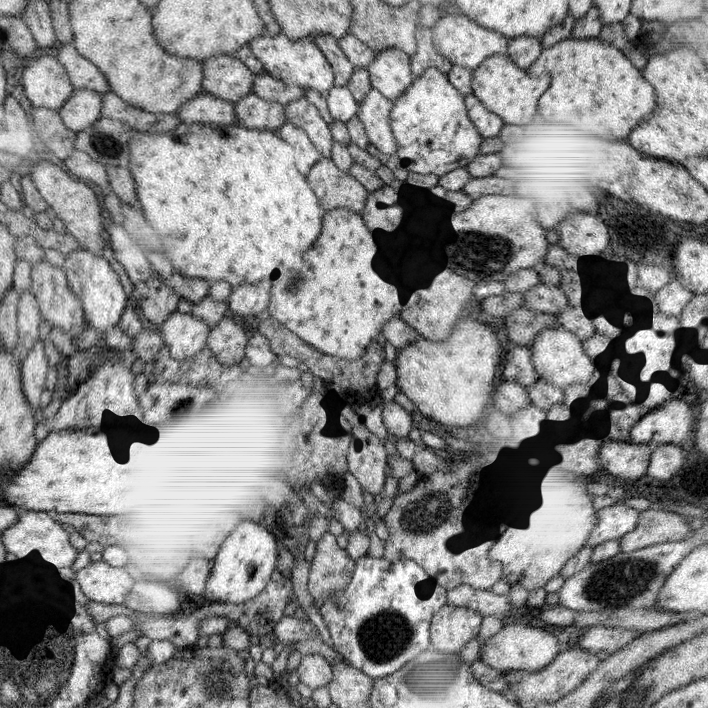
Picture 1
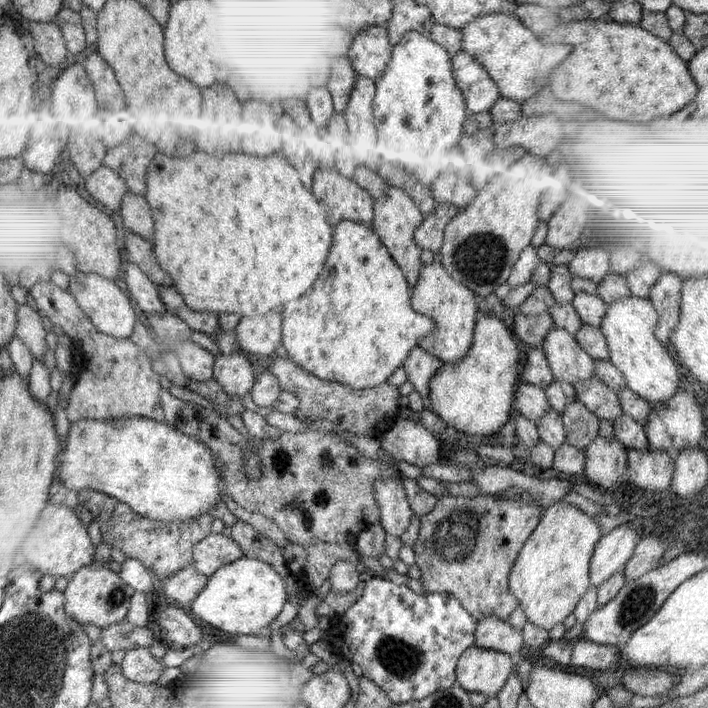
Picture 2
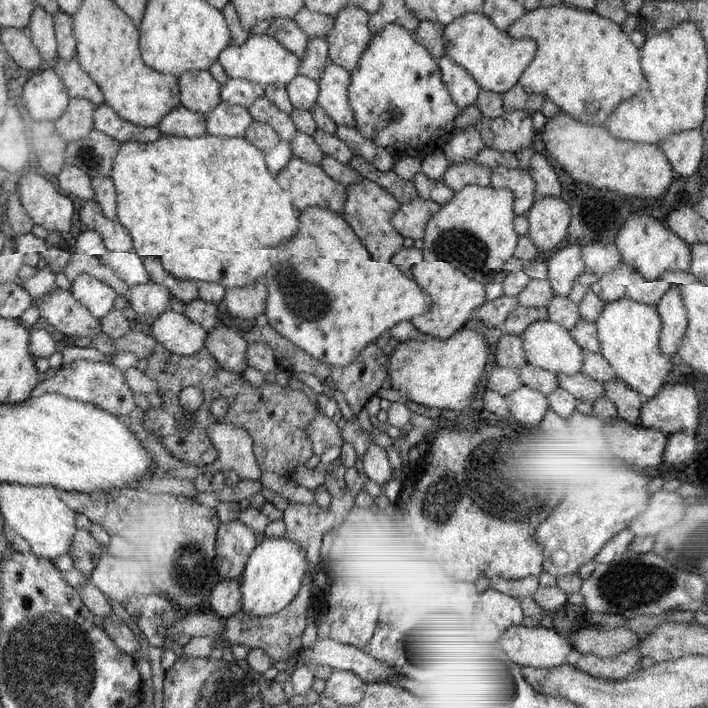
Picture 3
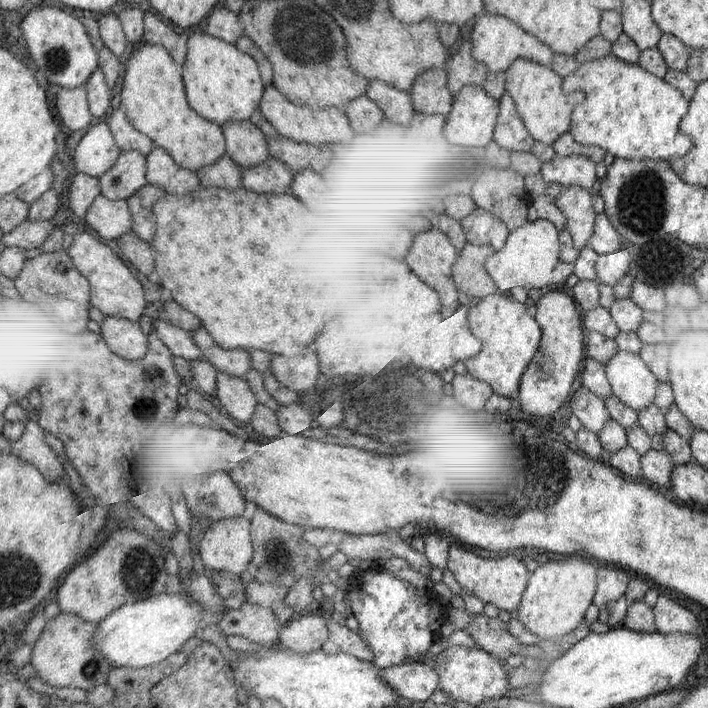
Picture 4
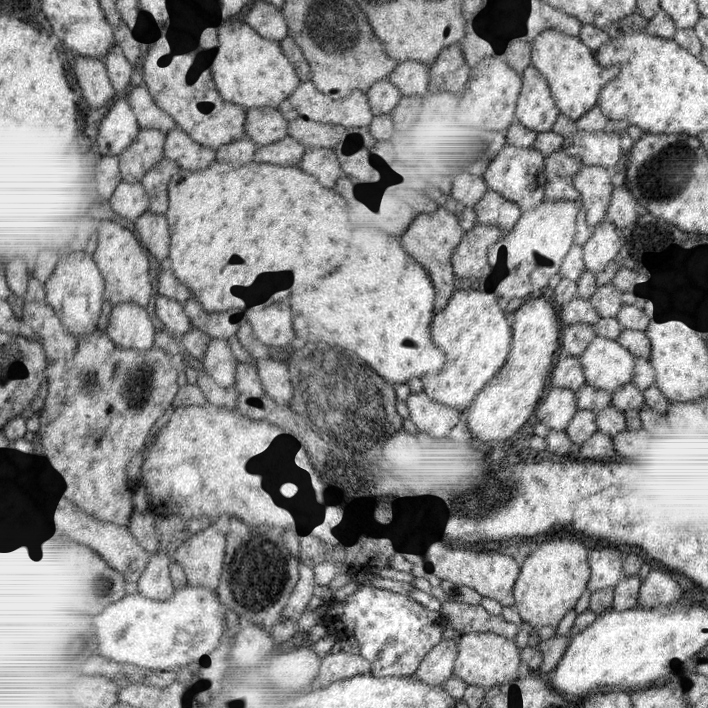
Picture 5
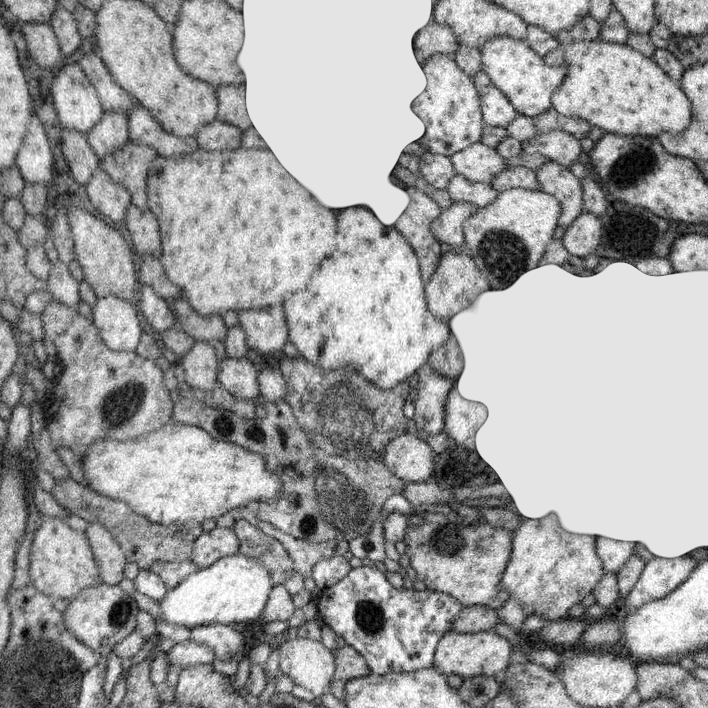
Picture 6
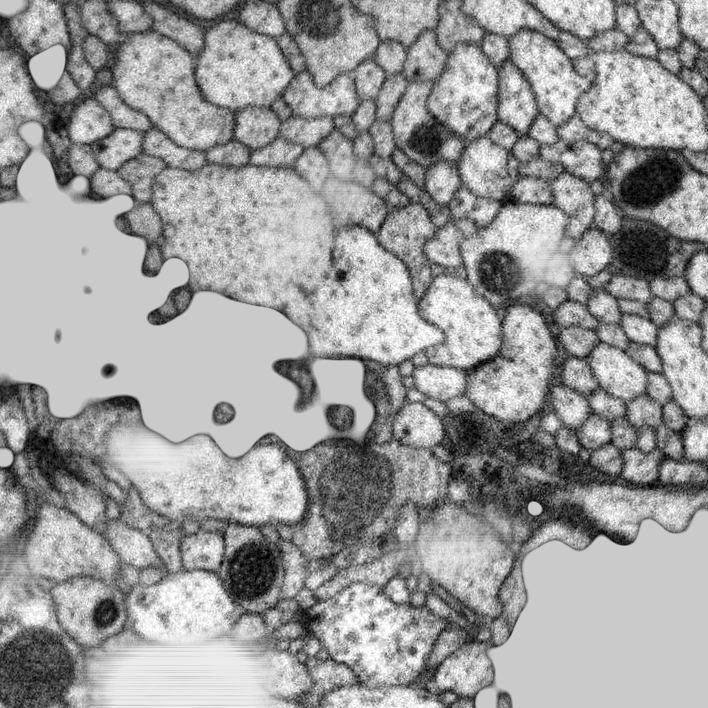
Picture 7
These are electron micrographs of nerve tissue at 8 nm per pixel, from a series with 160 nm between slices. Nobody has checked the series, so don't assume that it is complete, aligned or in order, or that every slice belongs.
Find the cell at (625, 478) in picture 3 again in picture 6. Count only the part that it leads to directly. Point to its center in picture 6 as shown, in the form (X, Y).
(553, 569)

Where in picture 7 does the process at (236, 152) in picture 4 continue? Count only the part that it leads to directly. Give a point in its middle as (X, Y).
(258, 128)

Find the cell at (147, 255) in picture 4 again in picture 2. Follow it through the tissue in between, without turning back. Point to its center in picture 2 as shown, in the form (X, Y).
(135, 212)

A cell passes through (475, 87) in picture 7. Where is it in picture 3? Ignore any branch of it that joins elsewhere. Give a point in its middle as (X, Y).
(400, 102)

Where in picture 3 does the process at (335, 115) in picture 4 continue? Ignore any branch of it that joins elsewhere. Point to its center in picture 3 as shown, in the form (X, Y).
(260, 59)

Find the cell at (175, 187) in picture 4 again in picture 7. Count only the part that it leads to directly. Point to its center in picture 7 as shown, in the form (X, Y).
(158, 145)

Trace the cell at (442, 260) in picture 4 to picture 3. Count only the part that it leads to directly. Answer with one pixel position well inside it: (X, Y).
(370, 209)

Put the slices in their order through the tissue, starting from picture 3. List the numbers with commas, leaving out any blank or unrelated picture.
3, 1, 2, 6, 7, 5, 4

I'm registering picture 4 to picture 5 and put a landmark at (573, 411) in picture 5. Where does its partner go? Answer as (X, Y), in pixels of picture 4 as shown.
(590, 411)

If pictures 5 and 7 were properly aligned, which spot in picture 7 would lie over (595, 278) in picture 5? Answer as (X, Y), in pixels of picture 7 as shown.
(602, 288)

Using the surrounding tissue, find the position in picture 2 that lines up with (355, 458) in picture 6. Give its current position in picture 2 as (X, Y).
(358, 451)

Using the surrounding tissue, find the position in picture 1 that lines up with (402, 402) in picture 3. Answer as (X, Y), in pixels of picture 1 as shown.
(394, 403)

